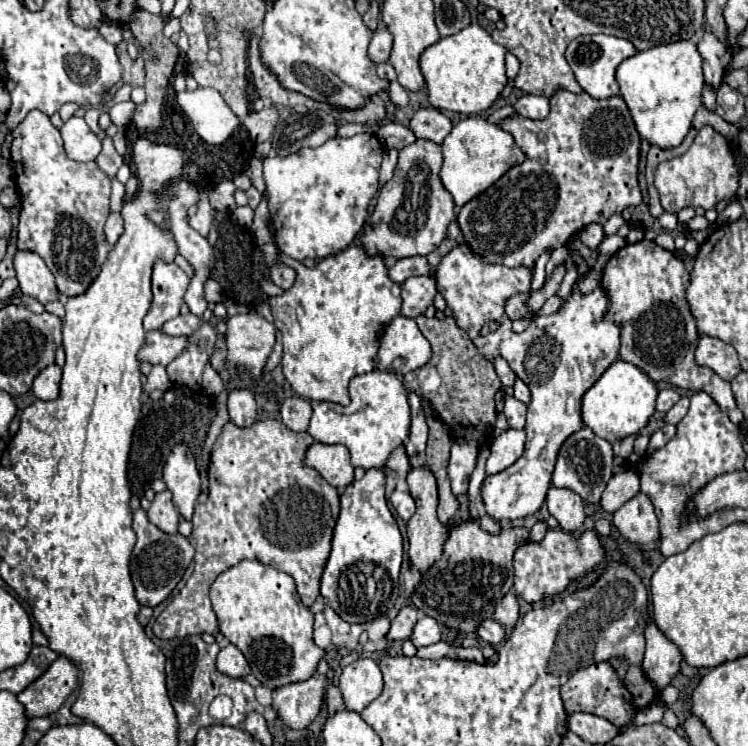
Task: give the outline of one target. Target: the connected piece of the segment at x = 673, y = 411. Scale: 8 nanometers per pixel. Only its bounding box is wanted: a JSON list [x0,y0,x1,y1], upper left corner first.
[664,396,690,424]

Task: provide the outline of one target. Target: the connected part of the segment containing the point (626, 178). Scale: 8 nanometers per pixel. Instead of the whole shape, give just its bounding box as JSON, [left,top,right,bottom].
[458,90,642,266]

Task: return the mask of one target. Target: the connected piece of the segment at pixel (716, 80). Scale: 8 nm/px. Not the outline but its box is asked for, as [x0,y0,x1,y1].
[698,32,732,90]

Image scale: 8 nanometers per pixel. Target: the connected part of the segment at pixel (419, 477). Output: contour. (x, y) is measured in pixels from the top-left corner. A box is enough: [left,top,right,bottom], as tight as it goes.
[408,466,446,570]

